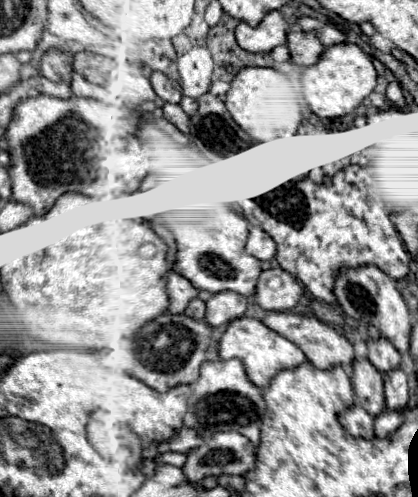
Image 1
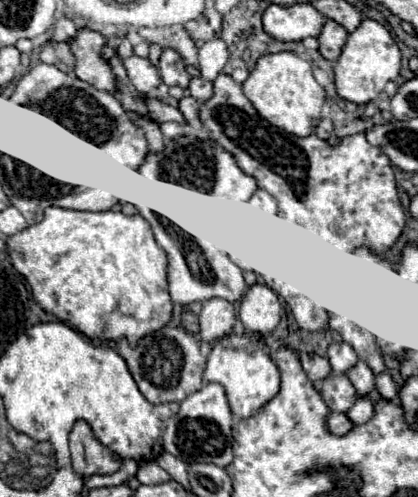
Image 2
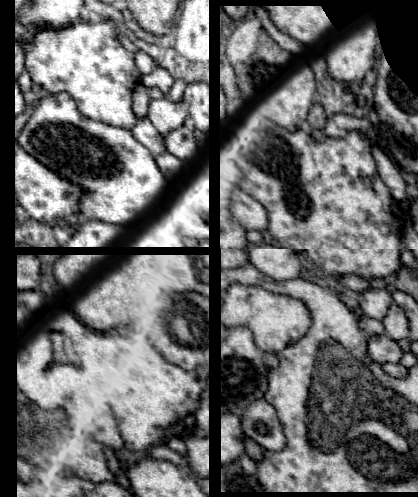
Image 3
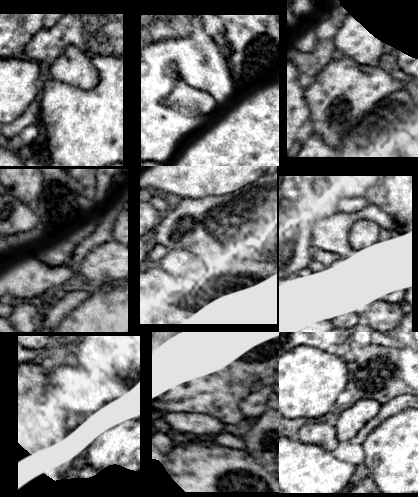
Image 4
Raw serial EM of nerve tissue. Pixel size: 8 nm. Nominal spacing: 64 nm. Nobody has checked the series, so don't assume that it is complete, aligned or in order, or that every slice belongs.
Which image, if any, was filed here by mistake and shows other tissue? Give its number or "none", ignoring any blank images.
none

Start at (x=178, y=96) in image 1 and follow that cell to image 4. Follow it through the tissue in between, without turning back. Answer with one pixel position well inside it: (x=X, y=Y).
(x=383, y=315)

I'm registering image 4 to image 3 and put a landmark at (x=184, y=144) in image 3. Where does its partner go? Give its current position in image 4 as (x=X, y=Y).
(x=329, y=235)

